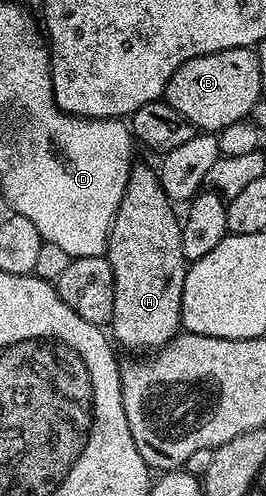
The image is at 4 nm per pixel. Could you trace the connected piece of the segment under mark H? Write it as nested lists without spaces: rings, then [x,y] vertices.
[[[136,163],[111,223],[105,253],[113,268],[113,318],[109,332],[131,354],[150,354],[180,335],[183,287],[189,263],[182,256],[182,223],[154,167]]]

